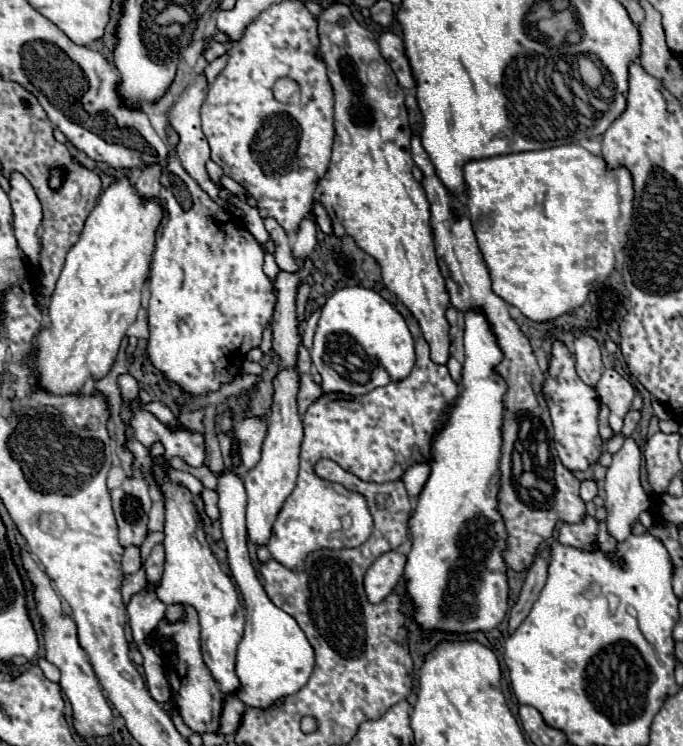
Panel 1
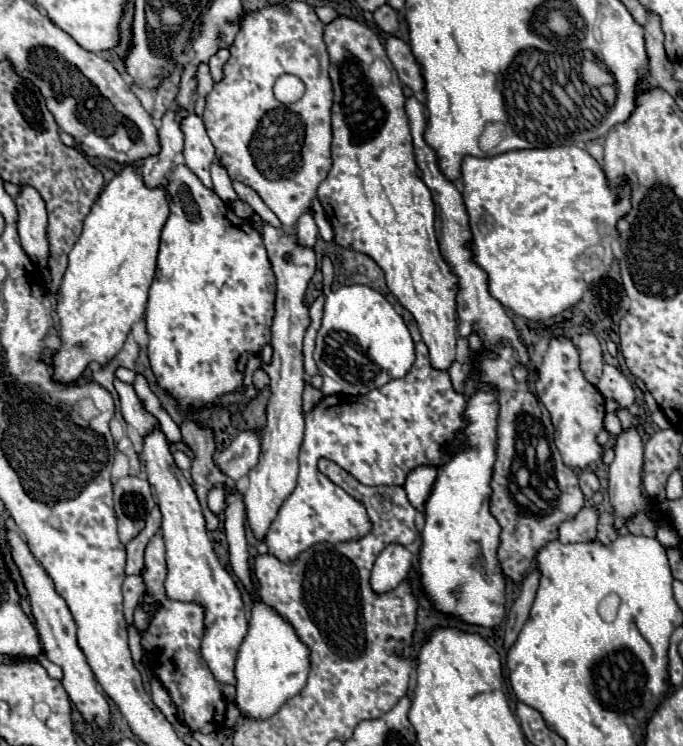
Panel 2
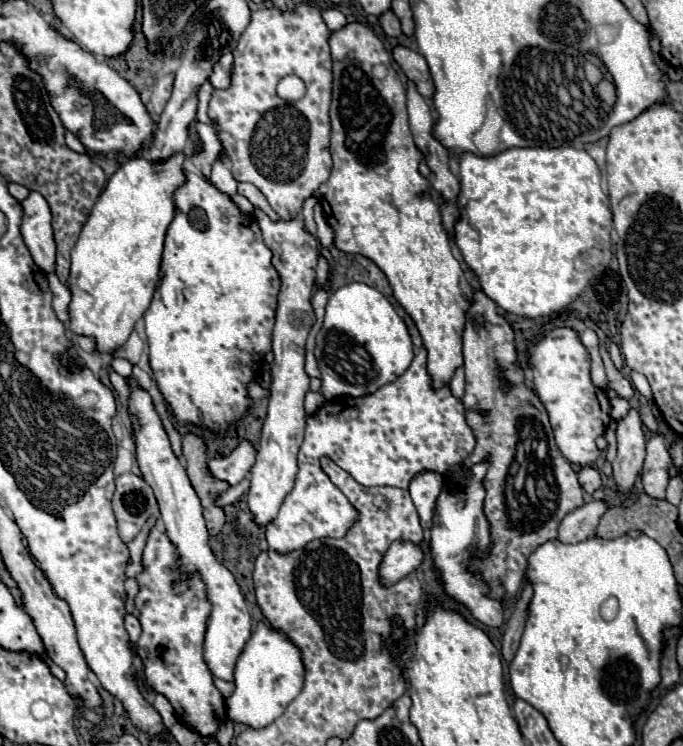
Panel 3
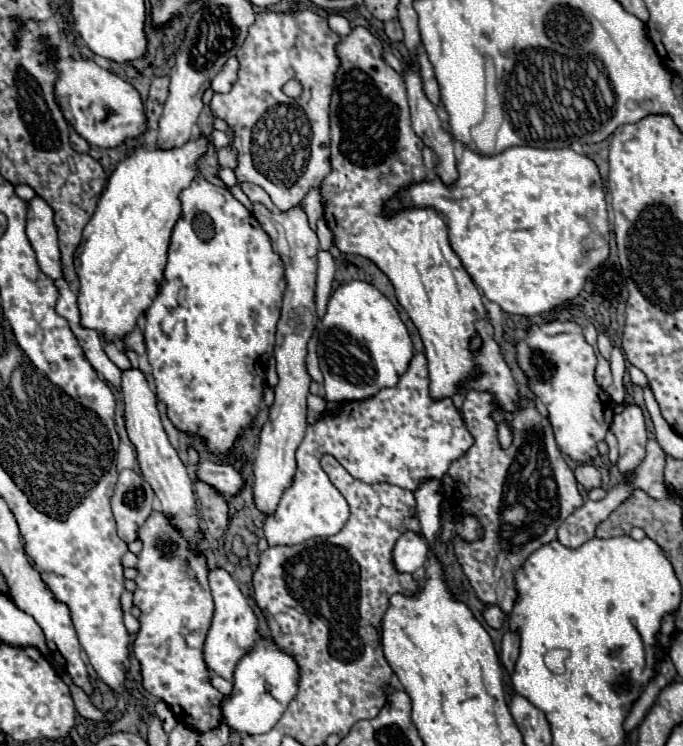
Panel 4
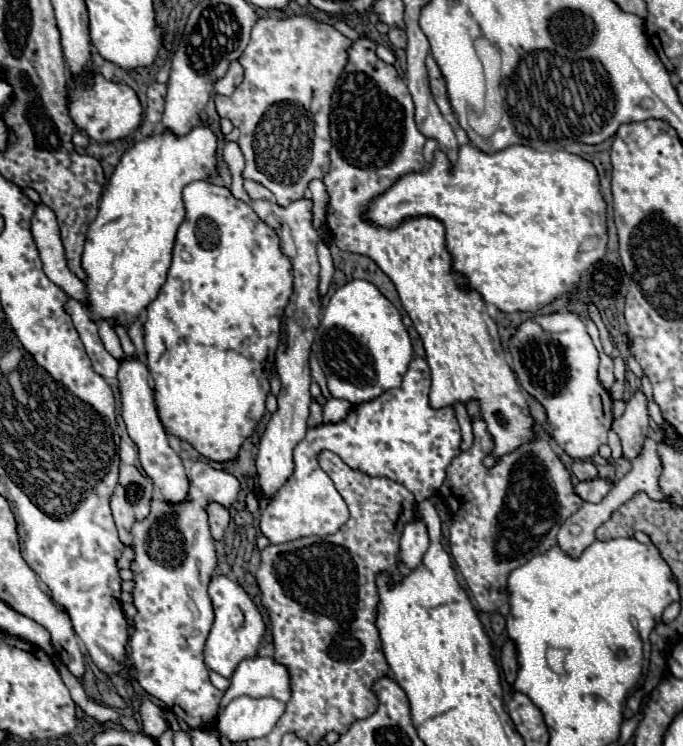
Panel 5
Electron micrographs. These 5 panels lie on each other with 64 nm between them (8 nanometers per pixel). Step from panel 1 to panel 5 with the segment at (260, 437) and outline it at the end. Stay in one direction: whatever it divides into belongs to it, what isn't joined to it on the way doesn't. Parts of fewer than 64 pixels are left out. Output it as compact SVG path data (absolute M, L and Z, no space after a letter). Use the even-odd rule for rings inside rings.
M196 462L196 464L192 466L192 470L190 470L190 482L192 482L192 484L190 484L190 494L188 494L188 504L180 504L180 508L168 508L168 504L164 504L164 500L154 500L148 518L144 518L144 520L140 520L140 522L136 522L136 524L132 526L132 534L134 534L134 554L136 554L136 558L134 558L134 562L132 562L132 572L136 574L136 578L134 578L134 584L136 584L136 586L134 586L134 590L132 590L132 596L134 596L134 606L138 608L138 614L136 614L136 618L134 618L134 634L132 634L132 638L130 638L130 652L132 652L132 664L134 664L132 676L140 682L140 686L142 686L150 696L158 698L170 712L174 712L174 714L176 714L180 720L184 720L190 728L202 728L202 730L206 730L206 728L212 728L212 726L214 726L216 716L218 716L218 708L220 708L220 700L222 700L222 696L224 696L218 688L212 686L212 682L210 682L210 678L208 678L208 668L206 668L204 656L202 656L204 642L206 642L208 632L210 632L212 622L214 622L212 600L210 600L210 596L208 596L208 582L210 582L212 572L214 572L214 568L216 568L216 550L214 550L214 540L212 540L210 530L208 530L206 504L208 504L208 502L218 502L218 504L230 508L230 504L236 500L236 496L238 496L238 492L240 492L240 482L238 482L236 476L232 476L230 472L226 472L226 470L216 470L216 468L212 468L210 464L206 464L206 462Z

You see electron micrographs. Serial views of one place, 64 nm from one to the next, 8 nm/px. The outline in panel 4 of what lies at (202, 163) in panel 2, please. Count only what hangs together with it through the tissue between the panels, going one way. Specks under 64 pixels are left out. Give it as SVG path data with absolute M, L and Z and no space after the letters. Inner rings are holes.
M212 130L208 134L208 140L210 144L214 146L214 150L220 150L222 146L228 146L230 140L232 140L232 132L218 132L218 130Z

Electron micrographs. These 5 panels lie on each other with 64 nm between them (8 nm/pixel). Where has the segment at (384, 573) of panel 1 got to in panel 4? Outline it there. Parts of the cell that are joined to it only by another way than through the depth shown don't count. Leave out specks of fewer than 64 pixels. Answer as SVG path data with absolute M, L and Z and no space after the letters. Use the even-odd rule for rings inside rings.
M406 532L394 544L392 562L394 562L394 568L398 572L412 574L416 568L424 566L426 560L428 560L428 546L426 546L426 542L420 536L416 536L412 532Z

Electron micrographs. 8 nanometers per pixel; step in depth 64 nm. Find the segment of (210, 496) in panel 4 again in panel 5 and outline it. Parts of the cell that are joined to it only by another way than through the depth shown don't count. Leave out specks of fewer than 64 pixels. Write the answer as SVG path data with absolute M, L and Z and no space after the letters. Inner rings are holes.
M210 502L210 504L206 506L206 514L208 514L212 538L214 538L214 540L222 540L224 530L228 528L228 522L230 522L228 508L224 508L224 506L218 504L218 502Z

